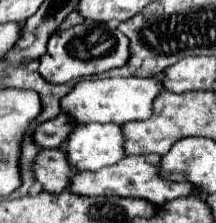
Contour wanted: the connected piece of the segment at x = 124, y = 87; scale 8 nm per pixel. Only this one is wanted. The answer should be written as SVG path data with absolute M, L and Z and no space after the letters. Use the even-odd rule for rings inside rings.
M115 77L115 79L83 79L63 99L61 109L75 123L113 123L113 121L141 121L149 119L153 111L153 99L161 93L161 81L157 77Z

